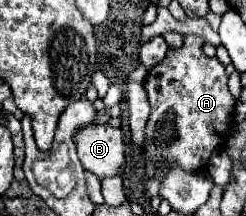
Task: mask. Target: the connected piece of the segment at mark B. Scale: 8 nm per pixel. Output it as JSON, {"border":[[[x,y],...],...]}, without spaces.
{"border":[[[83,125],[75,133],[81,165],[97,177],[119,175],[125,165],[123,131],[109,125]]]}

